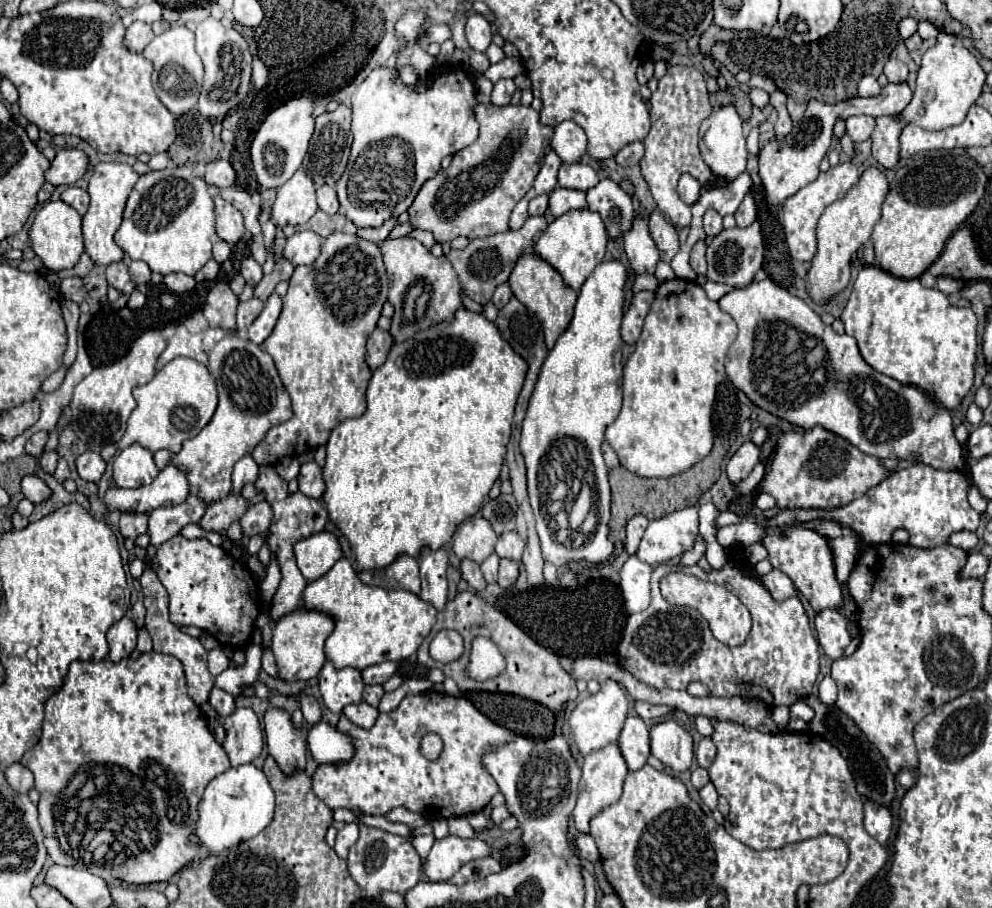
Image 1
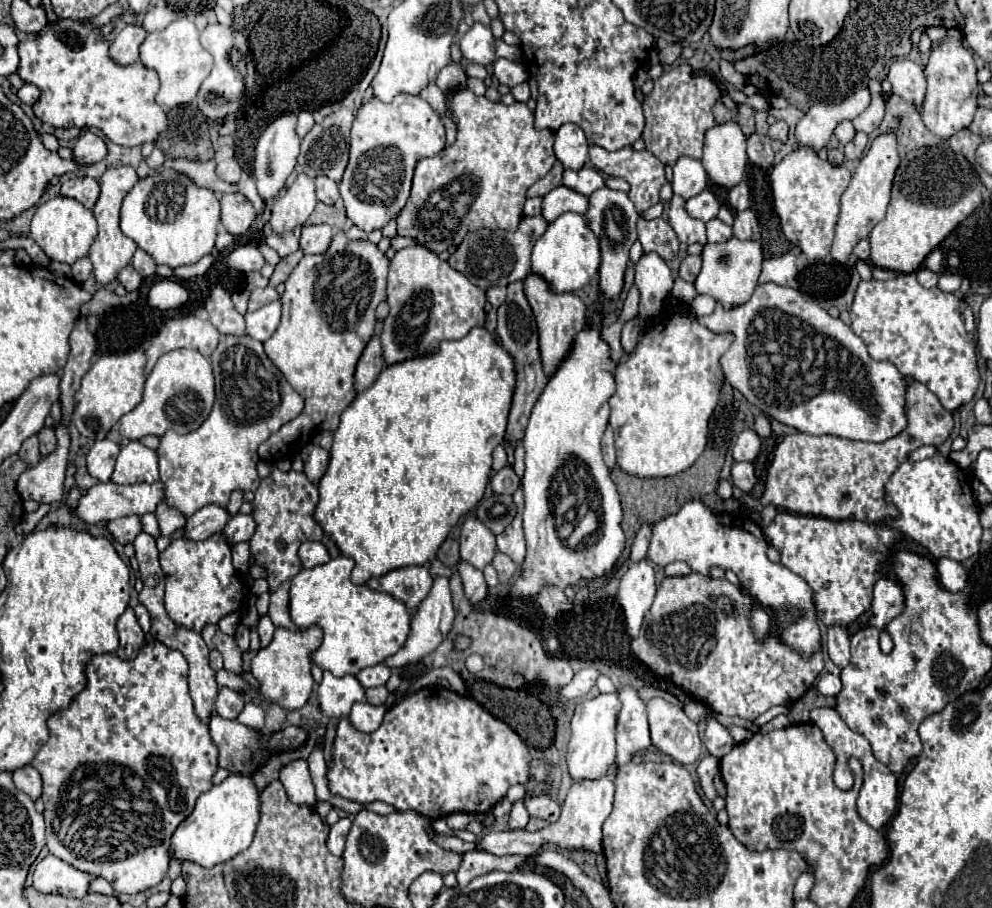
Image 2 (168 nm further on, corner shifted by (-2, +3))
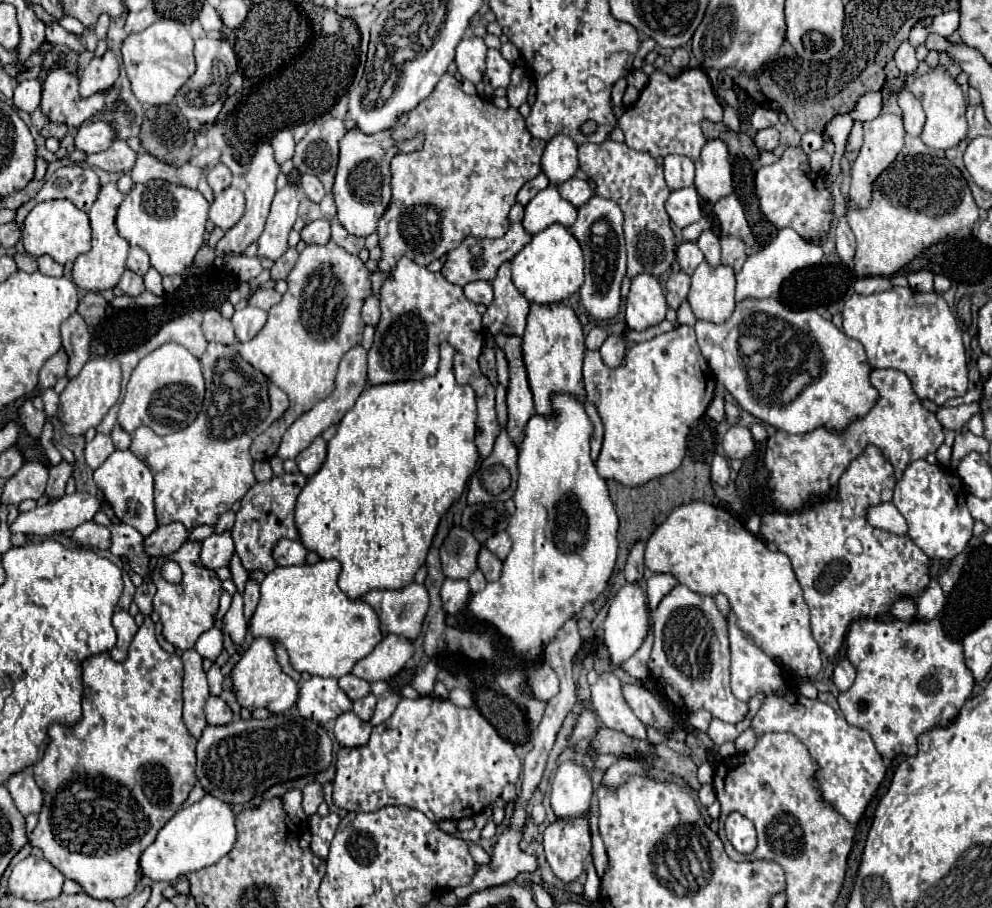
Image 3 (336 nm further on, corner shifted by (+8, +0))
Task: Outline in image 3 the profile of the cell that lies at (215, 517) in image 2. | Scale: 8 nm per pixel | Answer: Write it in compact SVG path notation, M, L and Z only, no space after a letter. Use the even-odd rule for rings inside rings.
M172 522L166 526L158 526L152 534L144 538L144 552L148 556L168 556L176 552L186 540L188 540L188 530L180 522Z

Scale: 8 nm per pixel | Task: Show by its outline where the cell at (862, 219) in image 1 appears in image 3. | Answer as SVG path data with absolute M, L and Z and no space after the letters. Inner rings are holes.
M880 114L874 120L862 122L864 126L864 146L858 152L856 162L852 164L852 184L850 184L850 200L848 206L850 208L866 208L870 204L872 198L872 182L876 180L876 176L894 162L896 154L900 152L900 148L904 146L904 124L902 124L902 116L896 114Z

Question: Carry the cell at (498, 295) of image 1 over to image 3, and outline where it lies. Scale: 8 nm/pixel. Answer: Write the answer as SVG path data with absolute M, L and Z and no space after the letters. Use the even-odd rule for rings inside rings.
M476 280L464 286L464 296L468 300L472 300L474 304L492 304L494 296L492 296L492 284L486 280Z

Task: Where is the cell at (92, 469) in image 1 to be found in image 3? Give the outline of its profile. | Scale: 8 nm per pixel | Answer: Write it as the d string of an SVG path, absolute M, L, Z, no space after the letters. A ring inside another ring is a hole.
M96 434L94 440L88 442L86 448L84 448L86 462L92 470L96 470L112 452L114 452L114 444L112 444L108 434Z

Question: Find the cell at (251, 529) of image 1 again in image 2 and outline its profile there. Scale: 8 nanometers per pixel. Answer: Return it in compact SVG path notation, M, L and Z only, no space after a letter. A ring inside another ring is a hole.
M238 513L228 521L222 535L228 539L230 545L234 545L234 543L240 543L240 541L248 541L254 535L254 527L256 527L256 523L254 523L252 515Z

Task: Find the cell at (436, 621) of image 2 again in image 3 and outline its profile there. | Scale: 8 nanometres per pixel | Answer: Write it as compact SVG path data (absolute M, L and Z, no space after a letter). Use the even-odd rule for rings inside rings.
M390 634L368 656L356 662L352 674L364 678L366 682L388 680L398 670L404 668L404 664L412 658L412 654L414 654L414 646L410 640Z

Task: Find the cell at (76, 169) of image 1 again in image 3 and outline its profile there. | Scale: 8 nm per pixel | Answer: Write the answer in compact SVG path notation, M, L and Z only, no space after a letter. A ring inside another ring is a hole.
M98 120L90 124L82 124L76 134L76 148L84 150L86 154L96 154L106 148L116 140L116 132L110 122Z

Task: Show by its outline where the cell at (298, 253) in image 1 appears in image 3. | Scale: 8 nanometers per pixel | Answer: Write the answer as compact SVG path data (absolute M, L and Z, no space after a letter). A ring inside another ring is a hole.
M314 220L300 234L306 244L326 244L330 240L330 220Z

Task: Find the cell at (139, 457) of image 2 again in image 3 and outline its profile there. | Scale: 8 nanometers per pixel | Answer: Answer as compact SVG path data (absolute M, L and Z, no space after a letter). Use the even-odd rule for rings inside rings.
M116 450L108 460L94 470L94 482L102 490L106 502L114 508L120 522L136 528L142 536L148 536L156 530L156 516L154 516L154 480L150 468L138 460L130 450Z

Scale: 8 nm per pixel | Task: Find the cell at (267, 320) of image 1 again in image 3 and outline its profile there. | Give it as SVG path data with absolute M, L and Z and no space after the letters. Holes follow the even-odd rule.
M246 306L242 310L236 310L232 316L232 324L238 340L248 342L250 338L254 338L266 324L266 318L268 314L256 306Z

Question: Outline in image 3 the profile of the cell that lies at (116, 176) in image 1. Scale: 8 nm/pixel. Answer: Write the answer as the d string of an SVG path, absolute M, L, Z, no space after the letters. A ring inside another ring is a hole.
M108 182L102 186L98 200L94 202L92 210L88 212L90 222L92 222L92 250L88 254L82 254L74 260L74 268L72 268L72 280L78 288L86 290L86 292L104 292L104 290L112 290L122 272L126 270L126 256L128 256L128 242L118 234L116 230L116 210L120 206L120 202L124 200L124 194L116 188L114 182Z

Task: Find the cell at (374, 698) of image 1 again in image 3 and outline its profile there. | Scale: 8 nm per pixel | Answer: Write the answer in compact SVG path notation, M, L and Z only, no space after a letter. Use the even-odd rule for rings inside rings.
M368 694L366 698L354 702L352 712L354 712L360 720L366 720L366 722L368 722L368 720L372 718L372 714L374 714L374 706L376 706L376 696L374 696L374 694Z

